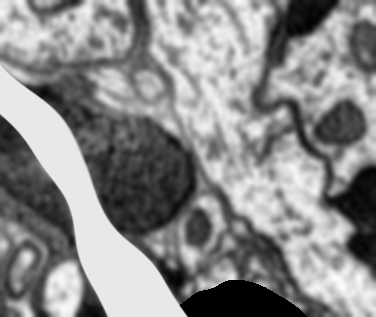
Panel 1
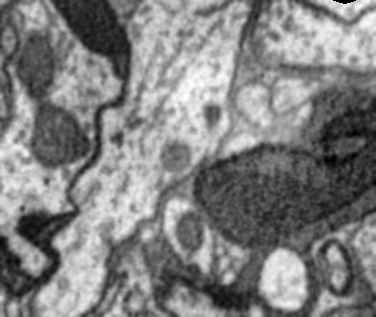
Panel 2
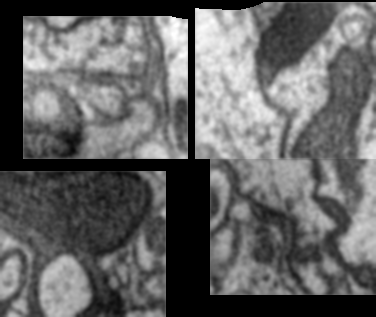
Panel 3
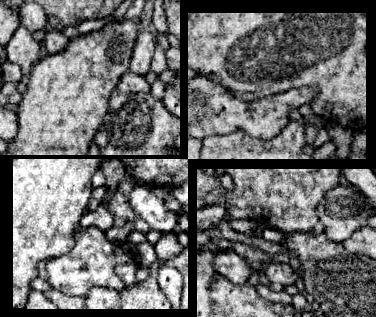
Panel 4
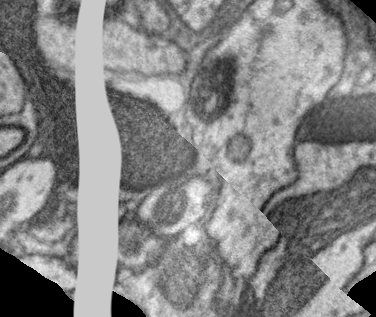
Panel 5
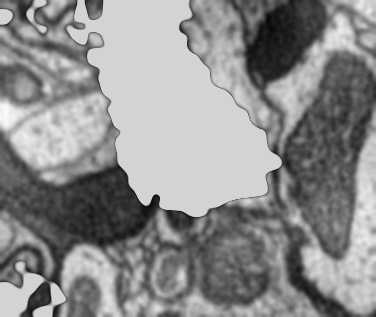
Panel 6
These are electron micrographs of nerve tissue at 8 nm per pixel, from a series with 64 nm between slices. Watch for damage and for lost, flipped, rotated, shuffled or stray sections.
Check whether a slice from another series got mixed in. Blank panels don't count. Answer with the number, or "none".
4

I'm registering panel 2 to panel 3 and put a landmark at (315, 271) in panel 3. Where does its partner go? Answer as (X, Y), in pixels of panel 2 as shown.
(75, 289)

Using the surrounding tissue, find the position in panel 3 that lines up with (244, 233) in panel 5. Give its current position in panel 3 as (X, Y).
(273, 168)

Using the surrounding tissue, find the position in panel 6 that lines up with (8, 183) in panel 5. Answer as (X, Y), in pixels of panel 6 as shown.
(70, 282)

